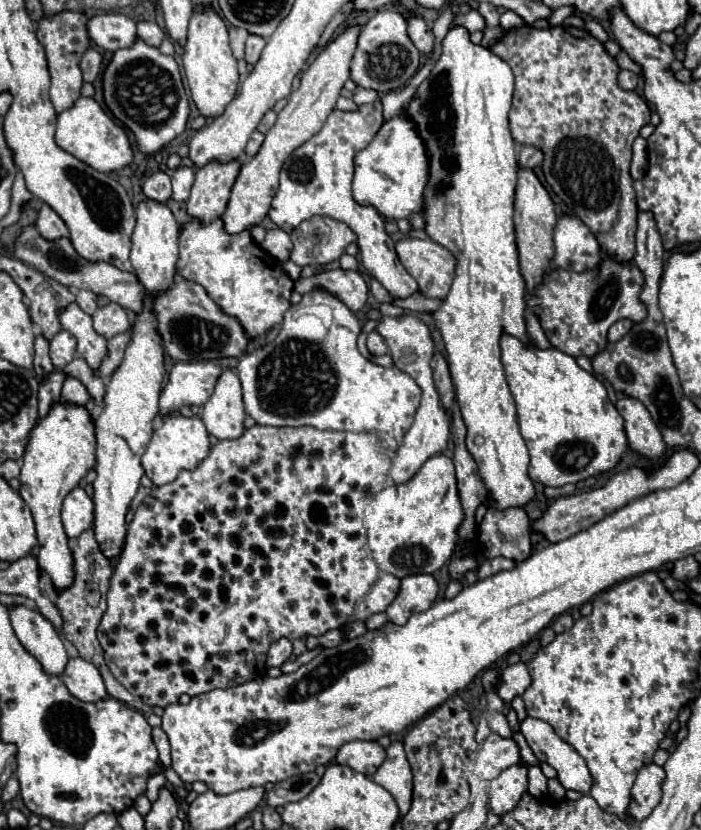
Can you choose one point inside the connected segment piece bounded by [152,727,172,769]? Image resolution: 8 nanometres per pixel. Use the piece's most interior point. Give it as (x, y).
(160, 739)

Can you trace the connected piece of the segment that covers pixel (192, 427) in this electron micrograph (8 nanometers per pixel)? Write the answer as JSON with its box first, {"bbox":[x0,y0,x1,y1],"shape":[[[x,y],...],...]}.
{"bbox":[142,415,210,485],"shape":[[[170,415],[162,421],[162,425],[154,431],[146,453],[142,455],[142,467],[146,469],[146,475],[154,481],[154,485],[164,485],[174,481],[174,477],[182,469],[194,469],[210,451],[210,437],[204,427],[204,421],[194,415],[194,417],[184,417],[184,415]]]}

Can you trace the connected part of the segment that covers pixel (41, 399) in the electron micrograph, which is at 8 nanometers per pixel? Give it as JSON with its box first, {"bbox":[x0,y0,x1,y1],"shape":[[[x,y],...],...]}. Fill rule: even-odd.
{"bbox":[38,371,66,419],"shape":[[[54,371],[44,383],[40,383],[40,391],[38,391],[38,407],[40,407],[40,419],[44,419],[52,405],[58,403],[60,399],[60,389],[62,389],[62,381],[66,377],[62,377],[62,371]]]}

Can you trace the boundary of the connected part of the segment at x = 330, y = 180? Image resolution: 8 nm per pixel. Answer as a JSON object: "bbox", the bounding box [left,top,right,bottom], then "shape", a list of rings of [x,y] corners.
{"bbox":[268,101,416,297],"shape":[[[374,101],[368,105],[360,105],[354,113],[332,111],[320,133],[308,139],[302,147],[298,147],[284,163],[280,171],[280,189],[274,195],[272,209],[268,217],[274,225],[290,233],[304,219],[314,215],[334,217],[336,221],[346,221],[350,229],[358,235],[358,249],[362,257],[362,265],[376,277],[382,287],[394,297],[408,297],[416,293],[416,281],[408,275],[404,265],[400,263],[394,243],[384,229],[382,217],[374,211],[374,207],[362,207],[352,199],[352,179],[354,179],[354,157],[366,149],[366,145],[374,139],[378,129],[382,127],[382,103]]]}

